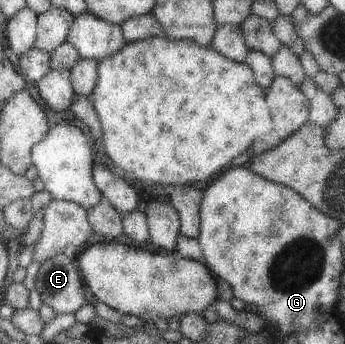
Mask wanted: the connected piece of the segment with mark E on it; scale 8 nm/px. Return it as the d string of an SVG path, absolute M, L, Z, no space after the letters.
M60 253L55 257L46 259L40 268L38 268L36 283L33 288L39 291L42 304L50 306L56 316L58 314L75 314L81 306L88 302L86 288L84 288L83 278L79 272L77 262L74 256L68 254Z

